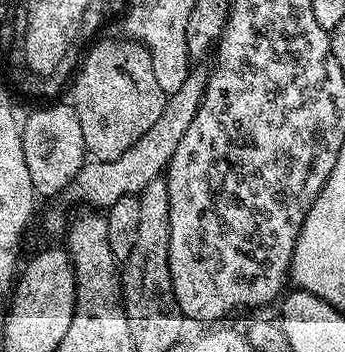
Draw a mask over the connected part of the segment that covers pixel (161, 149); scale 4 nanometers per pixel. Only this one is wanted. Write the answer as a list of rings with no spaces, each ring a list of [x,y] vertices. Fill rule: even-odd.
[[[198,68],[191,69],[184,84],[180,84],[180,88],[176,88],[176,92],[167,97],[164,108],[160,112],[160,120],[156,120],[156,124],[152,124],[152,128],[148,128],[148,132],[144,136],[140,136],[140,140],[136,140],[136,144],[132,144],[132,148],[128,148],[128,152],[124,152],[124,156],[111,162],[87,161],[74,177],[72,191],[74,190],[75,196],[80,201],[87,202],[90,205],[87,207],[108,208],[112,204],[116,204],[116,200],[120,200],[120,196],[137,195],[144,188],[148,188],[148,184],[152,184],[152,180],[163,177],[177,146],[180,145],[184,132],[188,132],[188,124],[192,124],[192,120],[196,120],[196,112],[200,108],[202,97],[206,91],[207,77],[205,69],[203,71]]]

